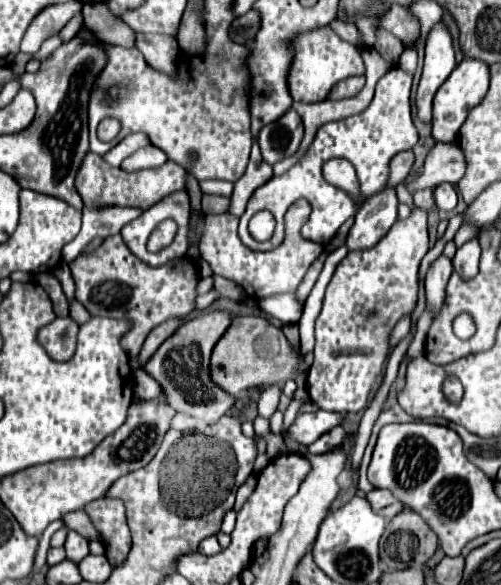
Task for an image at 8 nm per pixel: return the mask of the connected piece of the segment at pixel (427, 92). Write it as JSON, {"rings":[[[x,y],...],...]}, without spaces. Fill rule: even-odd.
{"rings":[[[439,20],[425,42],[425,64],[421,82],[417,88],[417,114],[423,122],[431,122],[431,102],[437,88],[447,80],[447,76],[457,66],[453,38],[447,26]]]}

